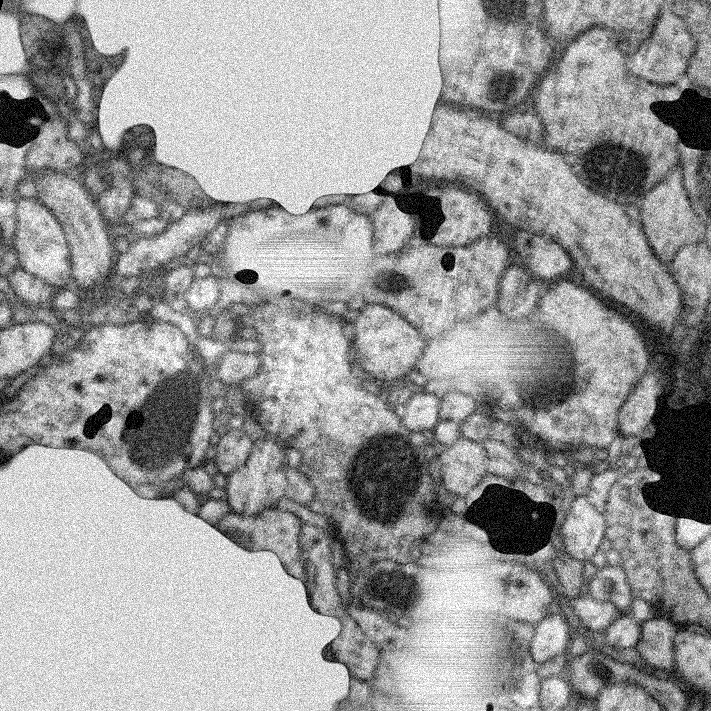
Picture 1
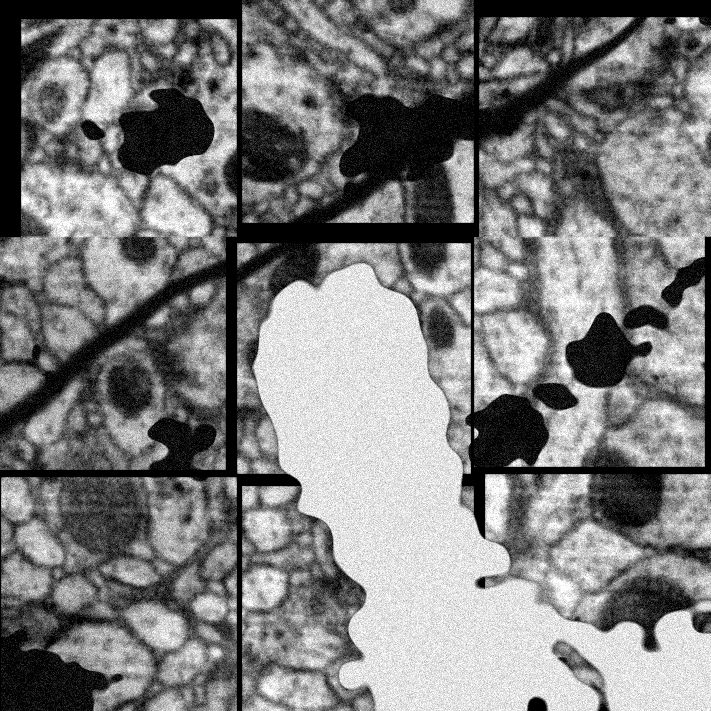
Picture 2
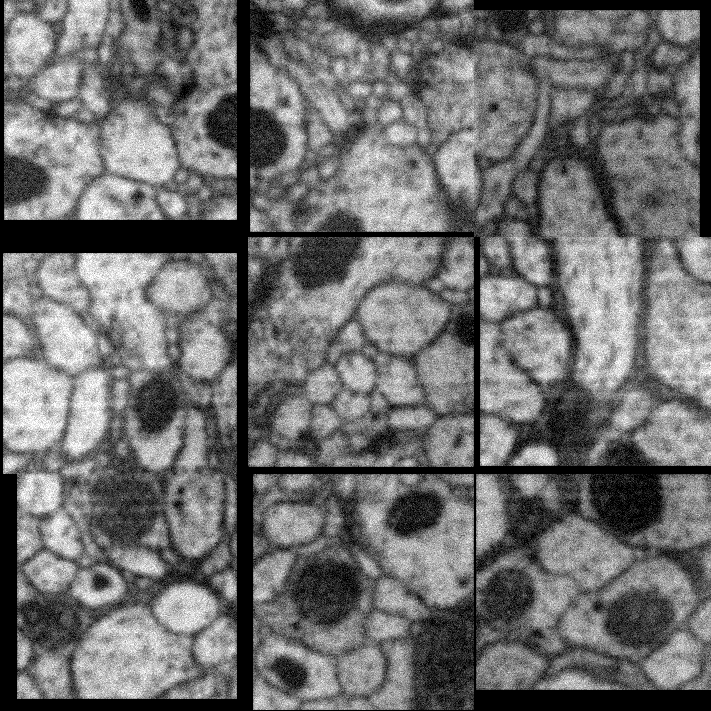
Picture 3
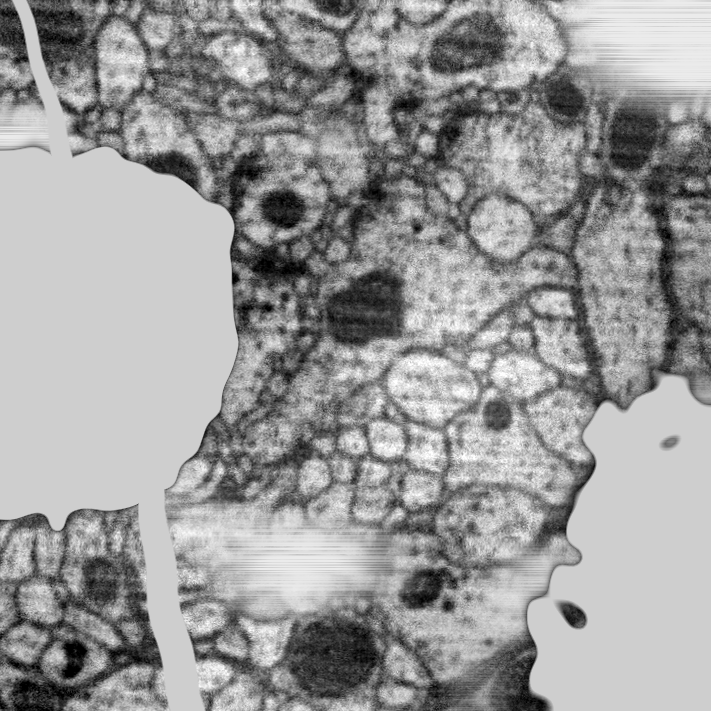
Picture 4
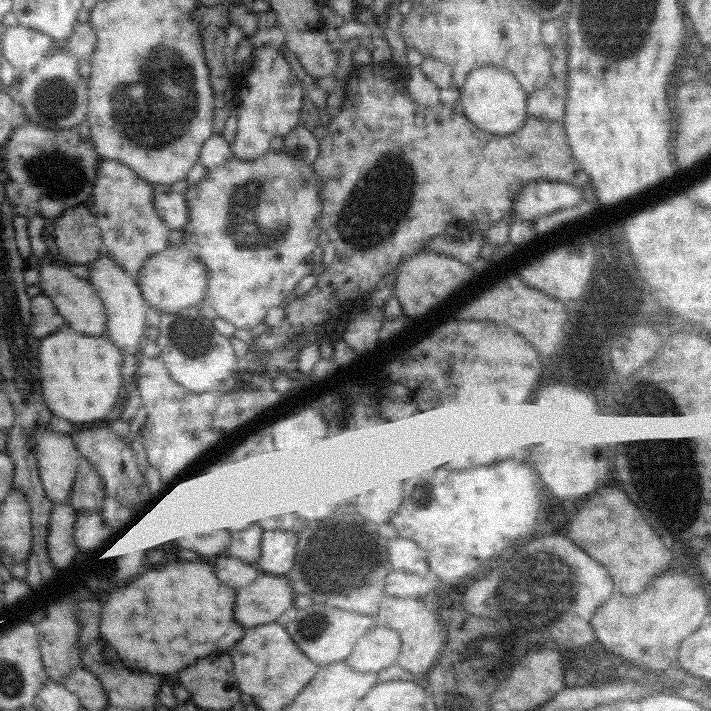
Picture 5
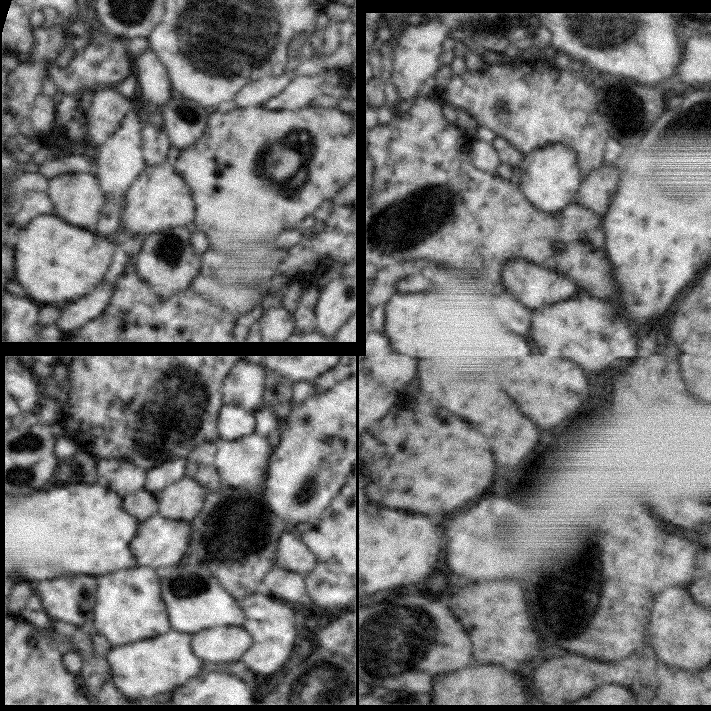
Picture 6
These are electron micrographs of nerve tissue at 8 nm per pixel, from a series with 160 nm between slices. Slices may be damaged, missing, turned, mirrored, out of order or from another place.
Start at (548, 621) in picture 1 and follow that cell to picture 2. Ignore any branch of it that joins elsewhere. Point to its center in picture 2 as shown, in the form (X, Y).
(129, 571)

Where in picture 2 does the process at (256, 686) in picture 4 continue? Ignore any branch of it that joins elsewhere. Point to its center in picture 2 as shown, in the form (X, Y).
(178, 668)

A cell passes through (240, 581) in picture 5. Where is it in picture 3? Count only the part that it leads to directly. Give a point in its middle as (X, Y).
(190, 607)

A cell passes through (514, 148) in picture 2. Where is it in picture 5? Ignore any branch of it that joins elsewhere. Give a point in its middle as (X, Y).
(463, 28)

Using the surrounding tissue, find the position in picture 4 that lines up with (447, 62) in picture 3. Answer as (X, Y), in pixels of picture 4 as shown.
(482, 142)

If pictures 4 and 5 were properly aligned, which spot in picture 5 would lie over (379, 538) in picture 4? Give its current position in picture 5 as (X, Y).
(361, 394)

